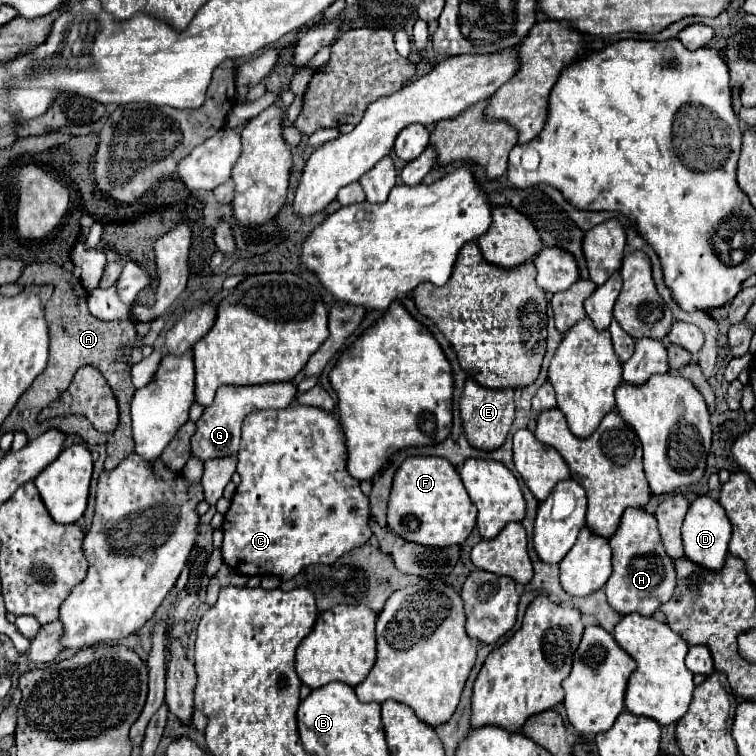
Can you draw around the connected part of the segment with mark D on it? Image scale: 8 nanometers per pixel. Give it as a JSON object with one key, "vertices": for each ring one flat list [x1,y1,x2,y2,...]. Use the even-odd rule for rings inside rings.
{"vertices":[[700,495,690,503,690,509,688,509,684,525,682,525,684,553,694,563,698,563,710,571,718,571,724,565,724,559,728,555,730,533,732,533,732,525,728,521,726,511,720,507,720,503,716,499,712,499,710,495]]}

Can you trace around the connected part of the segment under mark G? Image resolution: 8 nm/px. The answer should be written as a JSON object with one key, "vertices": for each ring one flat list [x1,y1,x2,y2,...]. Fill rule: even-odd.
{"vertices":[[268,383,262,387,220,387,216,391,214,403,206,407,202,417,196,421,196,431,190,439,190,447,192,447,190,457,196,457,200,461,236,457,244,419,264,409,284,409,292,403,294,395,296,395,296,387,292,383]]}

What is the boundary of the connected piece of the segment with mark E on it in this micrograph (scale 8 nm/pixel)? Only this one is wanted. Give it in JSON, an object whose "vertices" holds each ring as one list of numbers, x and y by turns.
{"vertices":[[468,379,460,397,460,413,468,443,482,451,498,449,514,421,514,389,488,389,478,385,474,379]]}

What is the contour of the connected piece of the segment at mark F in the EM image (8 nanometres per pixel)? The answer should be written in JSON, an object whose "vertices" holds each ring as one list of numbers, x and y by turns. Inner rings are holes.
{"vertices":[[408,457,394,475,388,499,388,529,426,547,452,547,466,541,476,525,476,507,470,501,458,471,444,457]]}

